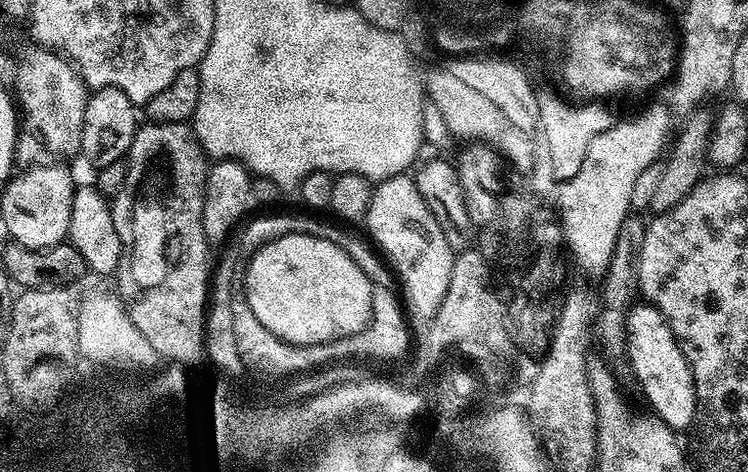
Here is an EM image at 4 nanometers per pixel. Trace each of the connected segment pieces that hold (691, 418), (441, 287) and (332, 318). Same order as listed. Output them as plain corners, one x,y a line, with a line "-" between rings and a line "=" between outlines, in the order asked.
636,302
626,313
628,321
627,363
632,370
652,406
653,413
663,424
673,430
693,427
696,419
696,391
692,368
684,356
681,341
670,330
668,319
649,302
=
411,175
391,176
373,187
366,227
380,243
379,251
386,257
395,279
400,279
404,287
402,300
407,311
411,315
413,312
420,322
430,321
446,295
454,253
=
286,234
277,240
271,240
269,244
260,246
248,256
248,269
244,272
244,292
243,299
247,300
250,308
254,312
258,321
262,322
266,330
270,330
270,334
274,334
278,338
282,338
287,344
319,344
327,346
332,341
349,336
354,332
360,332
368,324
368,319
372,317
372,289
373,284
368,280
366,274
362,272
355,264
354,259
350,258
346,250
340,248
338,244
330,242
326,238
318,238
310,234

